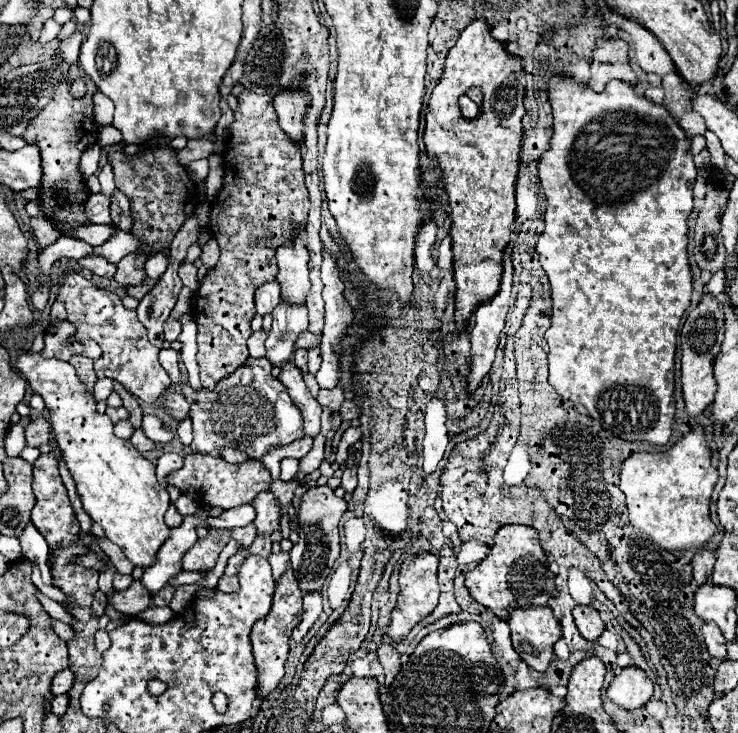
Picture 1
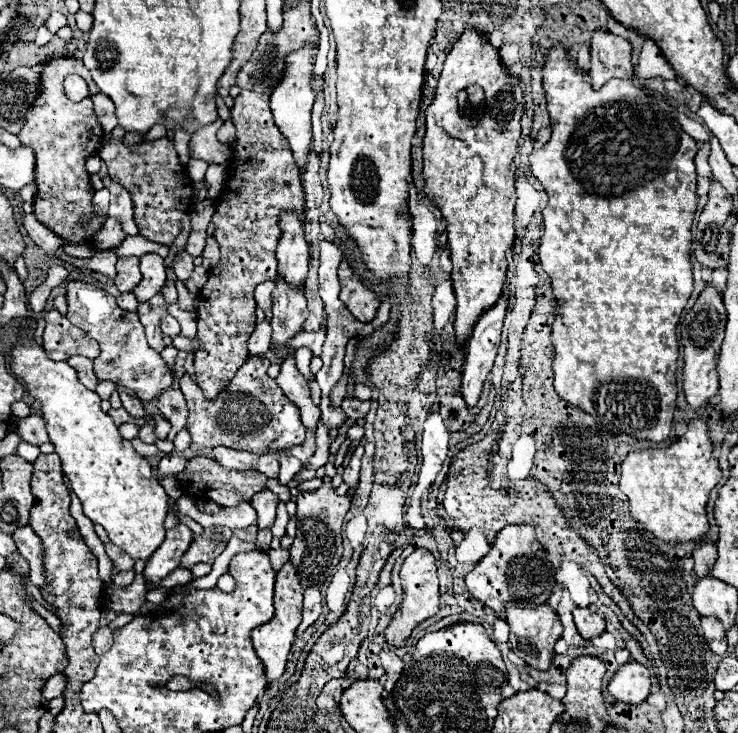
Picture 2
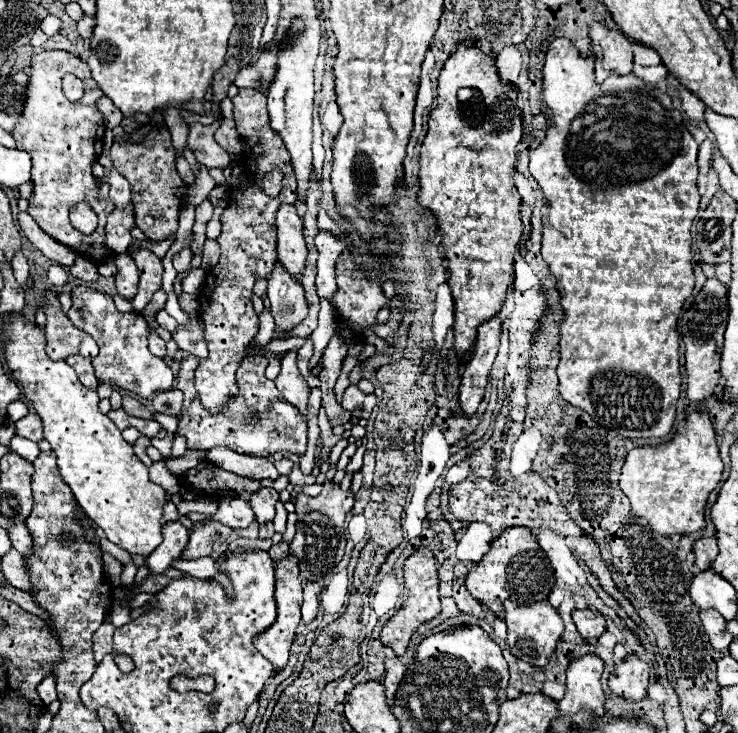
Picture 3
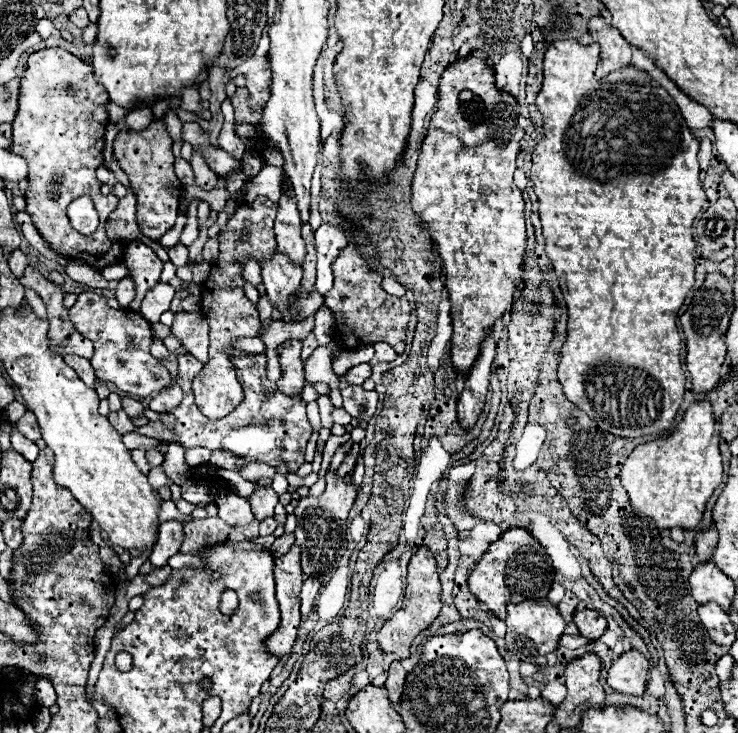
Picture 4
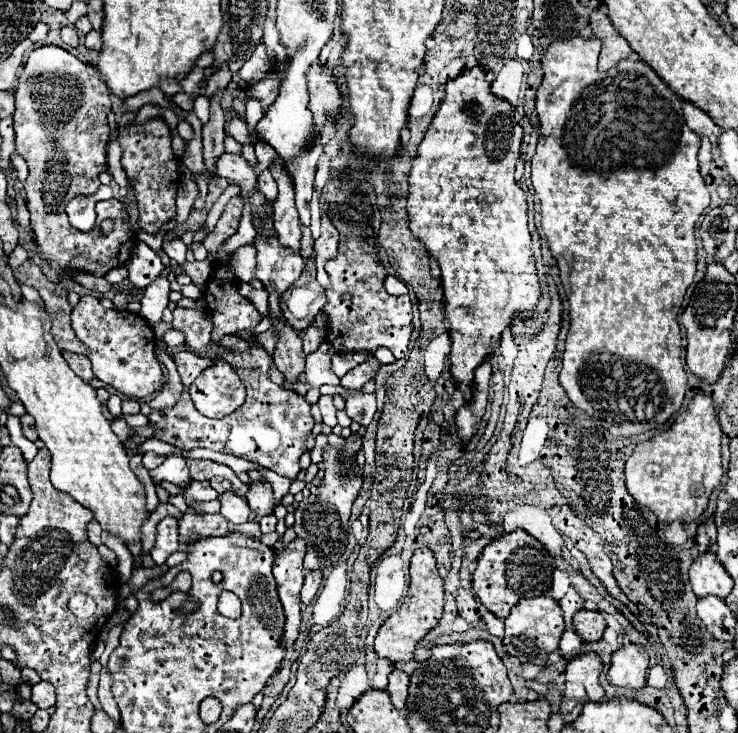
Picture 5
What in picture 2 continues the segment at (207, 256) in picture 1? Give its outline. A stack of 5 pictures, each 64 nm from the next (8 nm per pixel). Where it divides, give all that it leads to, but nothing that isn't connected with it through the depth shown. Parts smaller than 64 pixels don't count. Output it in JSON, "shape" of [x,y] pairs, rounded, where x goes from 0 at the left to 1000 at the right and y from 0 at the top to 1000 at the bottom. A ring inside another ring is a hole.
{"shape":[[[285,325],[279,330],[279,338],[274,344],[274,352],[276,352],[276,357],[274,357],[276,366],[290,366],[298,357],[298,336],[293,327]]]}

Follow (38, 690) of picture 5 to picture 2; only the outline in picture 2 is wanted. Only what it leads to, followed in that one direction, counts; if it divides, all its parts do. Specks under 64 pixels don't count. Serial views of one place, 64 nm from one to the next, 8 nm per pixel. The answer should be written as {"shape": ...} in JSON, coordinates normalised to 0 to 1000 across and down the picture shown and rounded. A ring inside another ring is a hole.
{"shape":[[[73,920],[73,922],[70,922],[70,928],[65,928],[65,930],[60,933],[57,950],[60,950],[62,955],[70,955],[70,952],[84,950],[84,941],[87,941],[87,922]]]}

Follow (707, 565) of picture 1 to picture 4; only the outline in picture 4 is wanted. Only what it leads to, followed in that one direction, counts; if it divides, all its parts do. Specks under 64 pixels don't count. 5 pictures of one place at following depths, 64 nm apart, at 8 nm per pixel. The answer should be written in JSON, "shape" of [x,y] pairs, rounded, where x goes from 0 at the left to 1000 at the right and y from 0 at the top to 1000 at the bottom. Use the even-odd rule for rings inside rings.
{"shape":[[[962,720],[962,723],[951,723],[946,731],[943,731],[943,756],[949,761],[949,767],[957,767],[965,761],[967,750],[970,750],[970,723]]]}

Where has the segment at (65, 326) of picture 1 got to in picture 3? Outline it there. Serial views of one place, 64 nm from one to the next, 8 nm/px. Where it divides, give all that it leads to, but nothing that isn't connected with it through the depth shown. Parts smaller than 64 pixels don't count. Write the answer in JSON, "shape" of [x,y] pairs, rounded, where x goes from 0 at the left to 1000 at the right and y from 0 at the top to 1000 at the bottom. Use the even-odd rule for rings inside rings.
{"shape":[[[57,398],[62,409],[62,420],[73,423],[79,431],[65,431],[62,439],[62,480],[70,491],[92,488],[95,483],[108,483],[114,488],[127,488],[133,480],[130,467],[117,456],[108,453],[92,431],[84,426],[79,412],[79,398]]]}

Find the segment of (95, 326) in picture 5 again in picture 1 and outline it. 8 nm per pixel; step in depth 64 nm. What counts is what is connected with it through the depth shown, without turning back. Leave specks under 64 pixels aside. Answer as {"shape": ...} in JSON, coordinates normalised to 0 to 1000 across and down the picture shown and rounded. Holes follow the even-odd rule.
{"shape":[[[89,368],[84,374],[84,390],[76,409],[87,412],[92,439],[98,439],[106,447],[106,456],[100,461],[122,461],[136,469],[138,484],[127,492],[131,516],[152,516],[163,521],[168,529],[173,529],[173,535],[184,538],[190,546],[203,551],[211,548],[214,540],[230,529],[230,513],[214,494],[217,475],[201,467],[198,447],[187,439],[184,426],[171,423],[157,401],[136,396],[108,374]]]}

